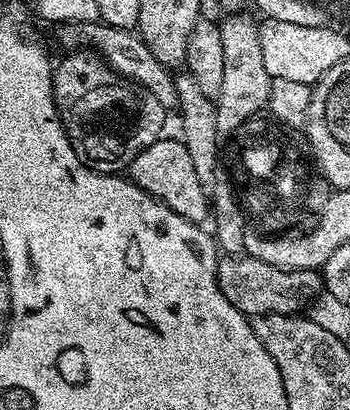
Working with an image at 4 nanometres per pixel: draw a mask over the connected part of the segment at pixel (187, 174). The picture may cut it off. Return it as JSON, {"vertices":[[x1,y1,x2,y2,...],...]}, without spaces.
{"vertices":[[160,137,157,141,153,141,153,145,149,145,149,149,141,149,141,153,133,157,129,178,145,193,149,193,154,199,173,209,173,213,185,217,185,221,206,224,212,214,208,188,201,185,197,169,193,169,193,160,189,158,189,149,185,149,182,138,167,138]]}

